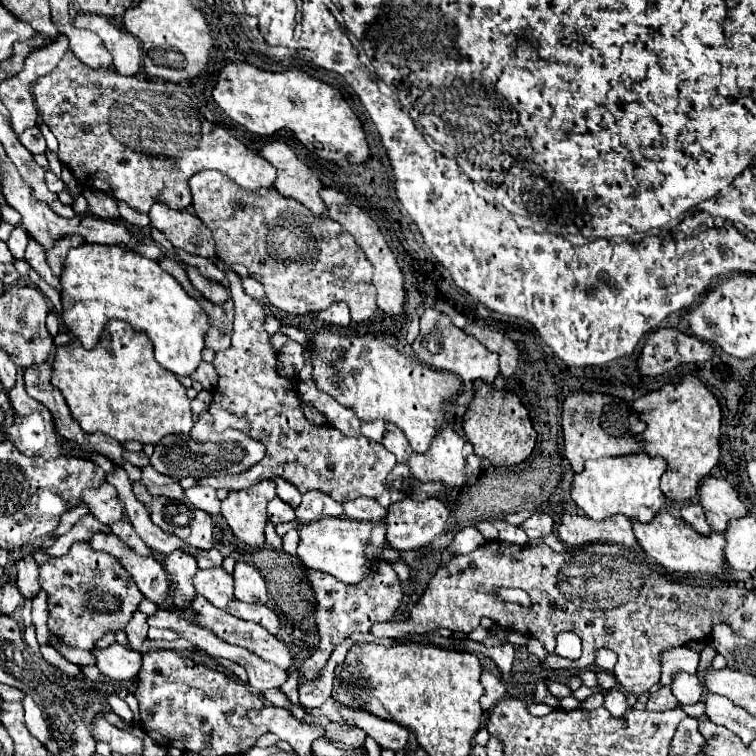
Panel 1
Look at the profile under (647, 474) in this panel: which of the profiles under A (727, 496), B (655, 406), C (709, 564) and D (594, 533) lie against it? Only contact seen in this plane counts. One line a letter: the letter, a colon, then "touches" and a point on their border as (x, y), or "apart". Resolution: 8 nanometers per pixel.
A: apart
B: touches (662, 475)
C: touches (652, 519)
D: touches (608, 518)

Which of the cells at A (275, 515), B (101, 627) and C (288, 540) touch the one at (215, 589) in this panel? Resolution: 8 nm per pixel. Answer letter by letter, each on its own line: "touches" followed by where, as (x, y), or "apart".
A: apart
B: apart
C: apart

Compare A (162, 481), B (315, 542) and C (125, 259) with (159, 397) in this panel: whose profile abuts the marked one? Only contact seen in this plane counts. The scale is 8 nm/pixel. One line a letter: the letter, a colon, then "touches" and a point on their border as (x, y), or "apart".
A: apart
B: apart
C: touches (135, 329)

